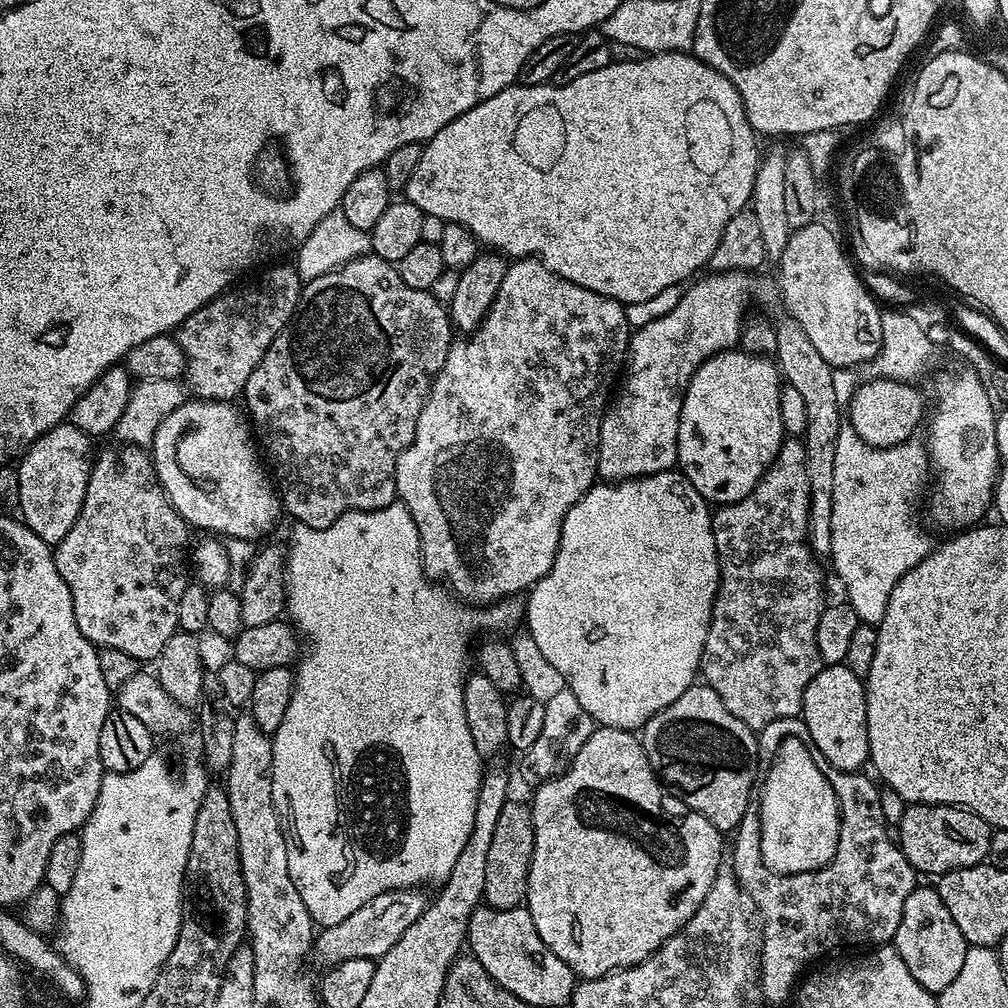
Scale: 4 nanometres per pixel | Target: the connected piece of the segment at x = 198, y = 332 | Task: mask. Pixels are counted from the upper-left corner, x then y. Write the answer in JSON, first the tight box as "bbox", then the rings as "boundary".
{"bbox":[174,264,302,401],"boundary":[[[284,264],[271,268],[261,280],[245,288],[233,287],[221,296],[215,296],[175,329],[174,339],[188,359],[186,388],[193,397],[235,401],[243,393],[258,362],[262,362],[266,350],[270,350],[274,338],[278,338],[295,314],[302,287],[299,271]]]}

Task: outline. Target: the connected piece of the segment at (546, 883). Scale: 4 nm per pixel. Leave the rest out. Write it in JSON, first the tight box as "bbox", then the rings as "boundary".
{"bbox":[526,727,725,980],"boundary":[[[593,727],[590,738],[578,750],[578,754],[559,775],[545,781],[534,788],[530,807],[532,821],[534,822],[534,854],[530,862],[530,874],[528,875],[528,895],[526,907],[530,918],[534,918],[534,930],[538,930],[538,938],[570,966],[570,970],[577,976],[586,980],[593,980],[604,976],[608,972],[614,972],[618,968],[629,968],[638,962],[642,962],[647,956],[659,950],[659,948],[672,937],[675,932],[690,918],[694,918],[694,910],[702,906],[702,898],[710,890],[710,886],[716,881],[716,876],[722,871],[720,855],[725,855],[725,837],[702,814],[685,811],[684,816],[675,816],[672,812],[664,809],[665,789],[658,779],[657,769],[650,766],[650,762],[644,753],[643,743],[636,740],[631,731],[626,728]]]}

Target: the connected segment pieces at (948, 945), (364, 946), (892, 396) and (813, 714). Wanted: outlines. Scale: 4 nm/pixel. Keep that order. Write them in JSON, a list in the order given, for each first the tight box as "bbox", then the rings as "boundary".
[{"bbox":[894,886,969,994],"boundary":[[[918,886],[906,898],[906,906],[902,910],[902,922],[898,922],[894,947],[897,954],[906,962],[906,970],[918,978],[924,989],[939,994],[958,978],[962,971],[962,962],[969,948],[967,938],[958,930],[954,918],[950,918],[950,910],[946,910],[946,902],[942,902],[939,891],[935,887]]]},{"bbox":[311,887,429,966],"boundary":[[[419,887],[395,888],[386,894],[378,894],[378,898],[370,898],[366,906],[354,910],[350,918],[342,918],[329,928],[320,928],[315,933],[311,951],[324,963],[324,966],[331,966],[338,962],[346,962],[350,958],[366,958],[373,962],[379,960],[418,918],[422,918],[425,908],[428,907],[429,897],[424,897]]]},{"bbox":[846,378,924,448],"boundary":[[[879,378],[869,379],[869,384],[861,383],[856,393],[846,405],[846,420],[854,431],[866,441],[873,444],[875,448],[889,448],[895,444],[903,444],[905,440],[913,439],[916,427],[924,416],[924,400],[920,392],[911,383],[902,380],[882,380]]]},{"bbox":[800,664,869,772],"boundary":[[[829,664],[810,678],[810,686],[806,686],[806,694],[802,698],[800,716],[806,730],[810,730],[814,746],[822,750],[830,766],[843,772],[860,772],[863,764],[869,763],[864,685],[865,681],[856,676],[847,664]]]}]

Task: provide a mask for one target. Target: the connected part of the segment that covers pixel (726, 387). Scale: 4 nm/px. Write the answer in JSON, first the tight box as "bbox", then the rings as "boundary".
{"bbox":[676,350,786,506],"boundary":[[[739,350],[715,352],[690,378],[678,422],[676,458],[679,471],[709,505],[723,506],[746,498],[776,459],[786,439],[782,426],[781,387],[782,377],[775,359]]]}

